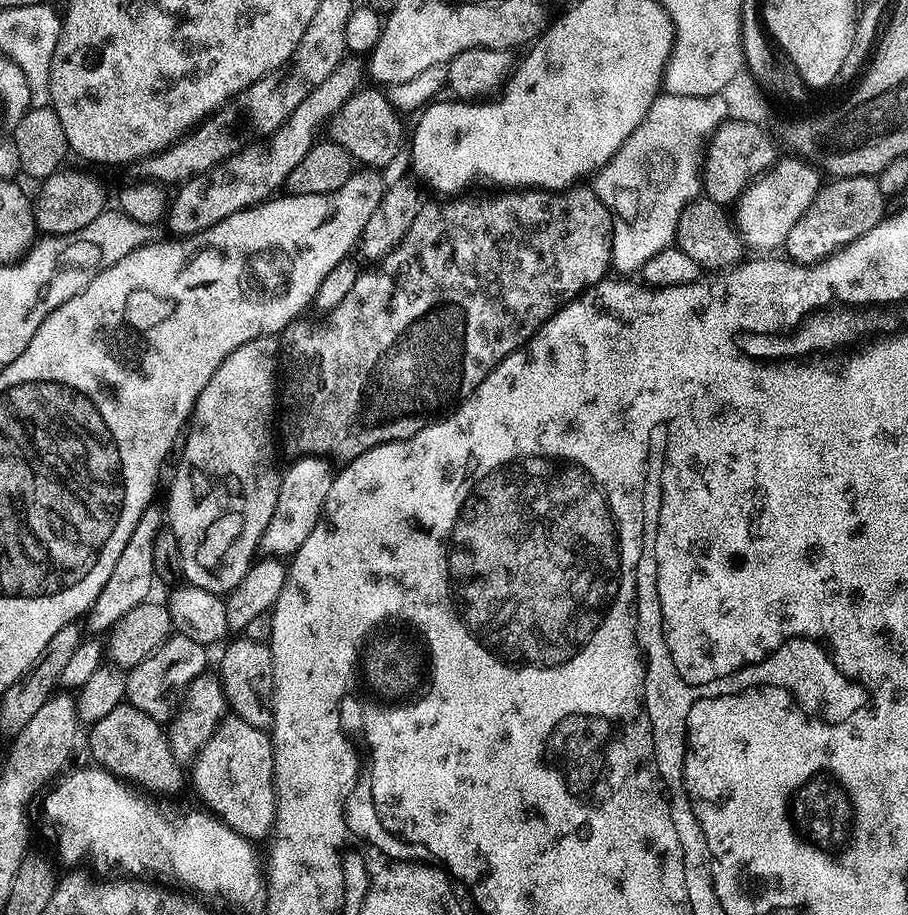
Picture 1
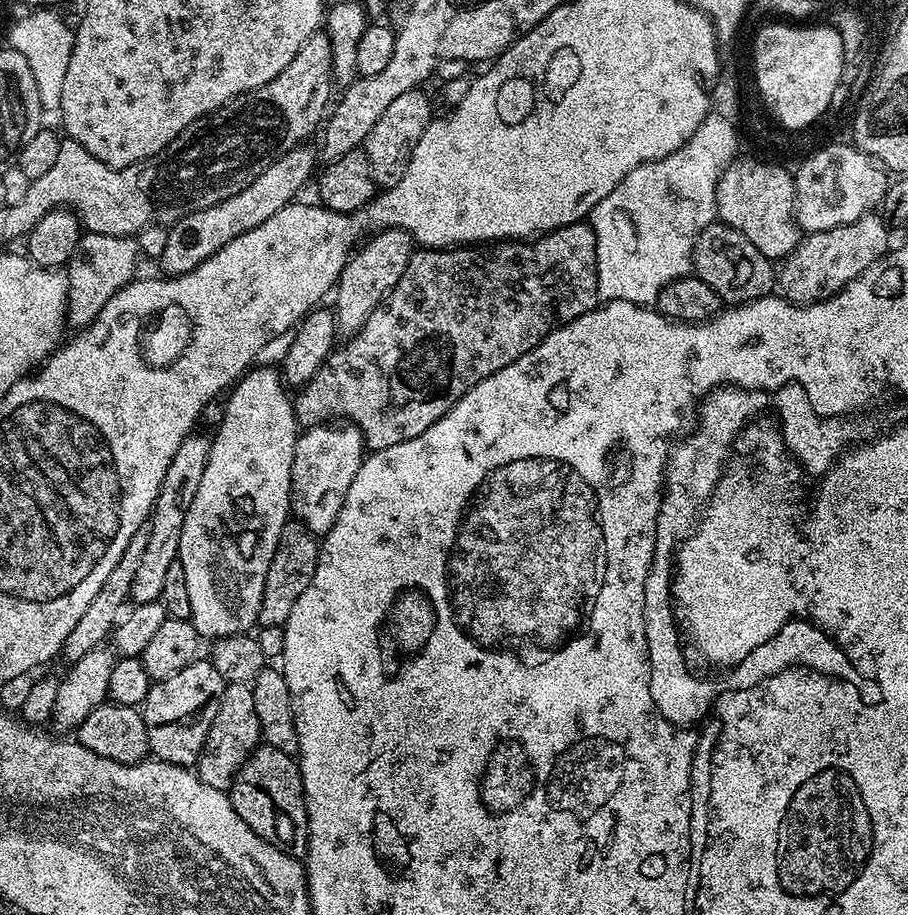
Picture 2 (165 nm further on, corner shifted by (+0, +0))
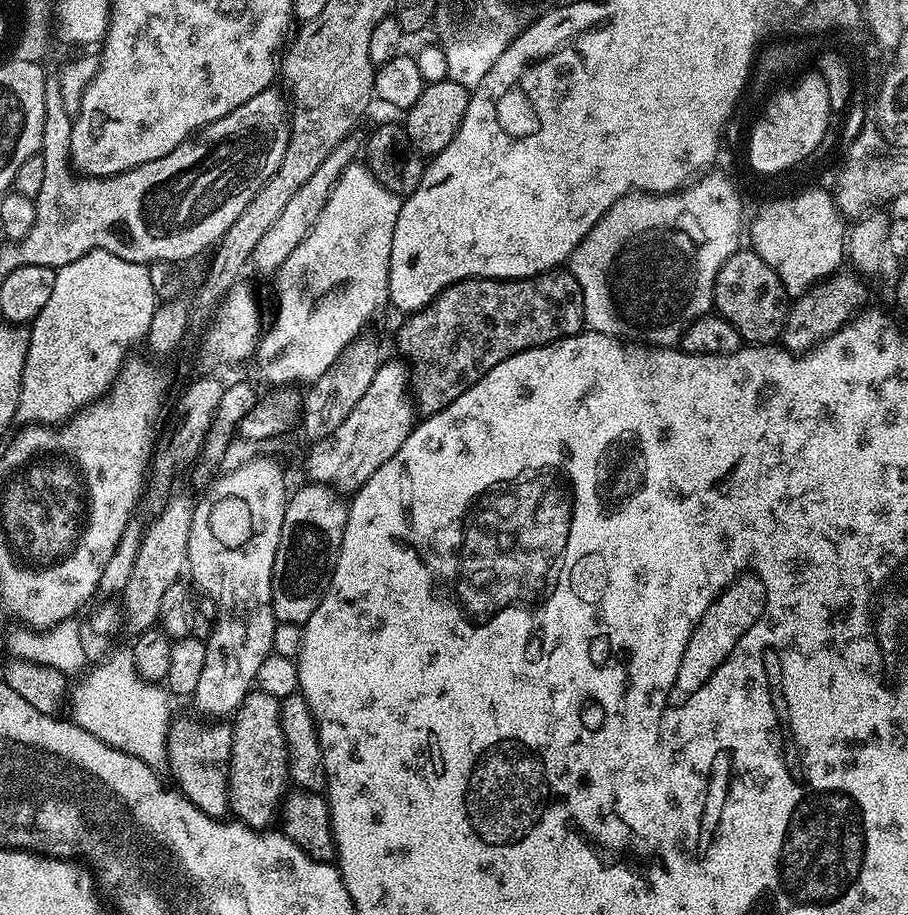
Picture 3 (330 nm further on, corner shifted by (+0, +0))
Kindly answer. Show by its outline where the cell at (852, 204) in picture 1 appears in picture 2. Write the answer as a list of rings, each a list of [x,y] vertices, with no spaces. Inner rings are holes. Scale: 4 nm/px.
[[[869,214],[837,228],[807,233],[799,246],[784,257],[784,269],[781,272],[779,269],[778,288],[784,299],[803,306],[826,300],[841,292],[871,264],[881,263],[885,259],[890,248],[887,227],[889,228],[889,225],[883,215]]]

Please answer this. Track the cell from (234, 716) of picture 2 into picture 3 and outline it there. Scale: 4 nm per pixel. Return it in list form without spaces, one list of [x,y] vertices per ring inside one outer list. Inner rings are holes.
[[[259,690],[249,692],[234,713],[232,725],[232,753],[228,763],[228,806],[231,815],[242,824],[264,830],[277,819],[281,800],[289,787],[288,747],[280,725],[280,700]]]

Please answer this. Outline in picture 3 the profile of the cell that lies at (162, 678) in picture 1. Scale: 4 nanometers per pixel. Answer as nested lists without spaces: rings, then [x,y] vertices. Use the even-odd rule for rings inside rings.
[[[180,720],[171,725],[168,729],[168,767],[167,771],[172,772],[175,787],[198,810],[202,810],[208,816],[217,818],[223,817],[229,811],[228,806],[228,763],[232,753],[232,725],[225,724],[199,724],[196,720]]]

